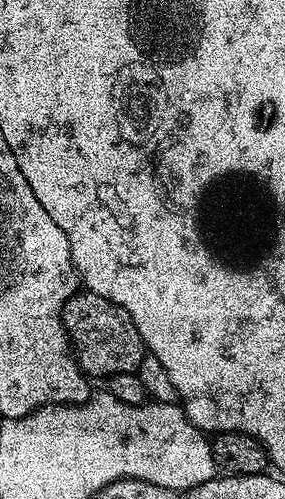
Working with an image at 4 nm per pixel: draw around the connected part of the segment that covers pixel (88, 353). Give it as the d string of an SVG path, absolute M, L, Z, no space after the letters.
M78 290L63 305L61 320L77 364L86 376L98 375L101 381L105 381L111 375L134 373L141 364L141 358L147 354L145 343L139 337L139 329L135 329L135 321L131 321L129 314L119 305L107 301L107 297Z

